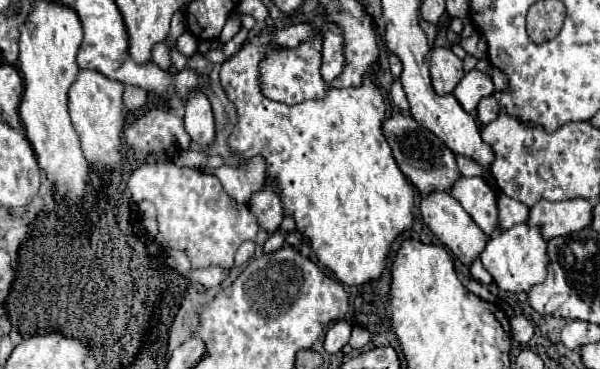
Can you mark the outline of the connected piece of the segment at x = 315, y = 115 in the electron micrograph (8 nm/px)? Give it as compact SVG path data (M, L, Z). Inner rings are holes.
M295 23L281 29L267 27L255 39L247 41L231 59L221 67L221 85L227 97L235 103L237 125L229 137L229 149L237 155L239 163L245 163L257 155L265 157L267 179L265 185L275 185L283 205L283 213L291 215L297 223L297 231L311 239L317 259L333 271L333 275L345 285L363 285L371 279L379 279L385 267L385 257L391 241L411 229L413 225L413 185L405 179L397 167L391 147L383 135L385 99L375 87L369 75L363 75L359 87L327 89L323 99L301 101L297 105L285 105L267 99L259 85L259 65L267 57L269 49L295 49L315 35L313 23Z

